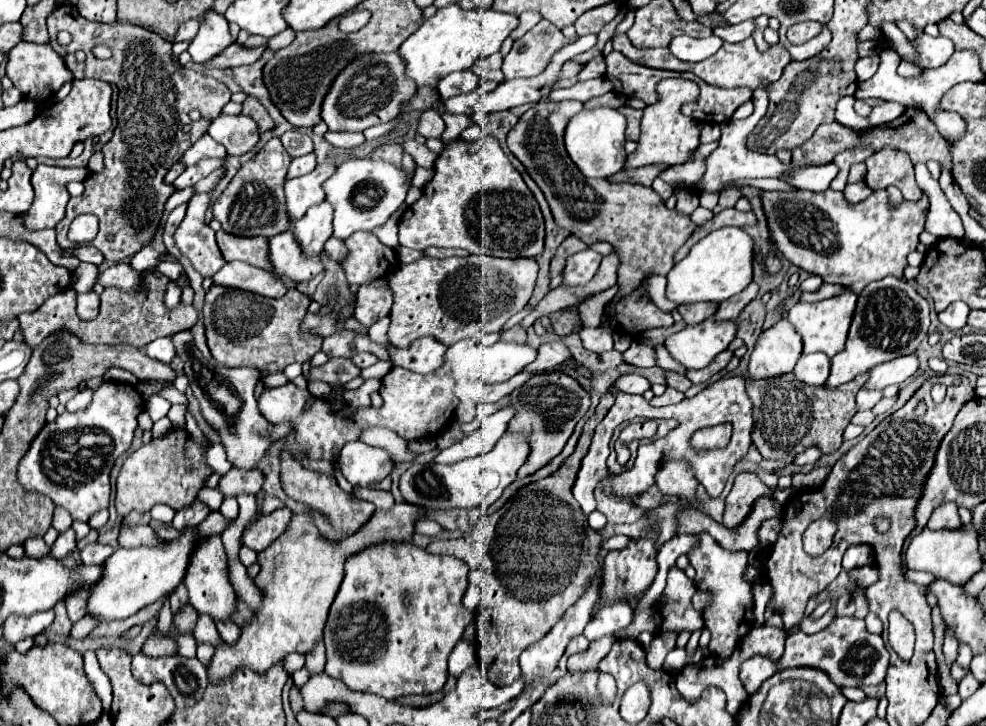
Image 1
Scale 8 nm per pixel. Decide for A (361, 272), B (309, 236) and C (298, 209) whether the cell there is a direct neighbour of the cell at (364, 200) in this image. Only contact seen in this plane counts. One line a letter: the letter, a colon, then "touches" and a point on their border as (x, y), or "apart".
A: touches (355, 232)
B: touches (332, 215)
C: touches (325, 180)

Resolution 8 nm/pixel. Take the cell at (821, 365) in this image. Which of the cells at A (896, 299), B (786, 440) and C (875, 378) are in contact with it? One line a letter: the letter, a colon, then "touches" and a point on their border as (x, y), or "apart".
A: touches (829, 371)
B: touches (805, 383)
C: apart

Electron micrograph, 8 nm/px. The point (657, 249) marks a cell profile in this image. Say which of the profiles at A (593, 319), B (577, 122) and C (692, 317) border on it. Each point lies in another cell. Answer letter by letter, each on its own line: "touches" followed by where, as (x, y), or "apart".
A: touches (617, 292)
B: touches (569, 154)
C: apart

